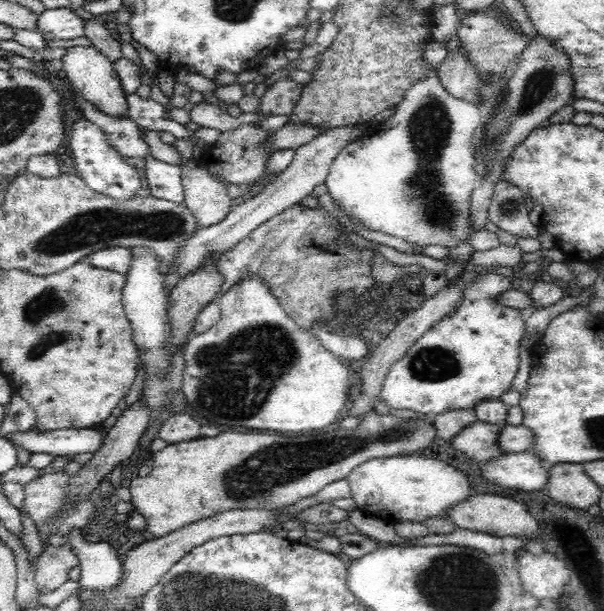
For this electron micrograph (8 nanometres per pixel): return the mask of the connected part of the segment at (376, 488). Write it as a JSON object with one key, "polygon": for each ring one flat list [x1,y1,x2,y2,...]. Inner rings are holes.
{"polygon":[[392,455,369,459,347,476,351,498,371,518,387,523,424,522,426,517,447,517,447,511,468,499,470,485,460,470,445,462,420,455]]}

